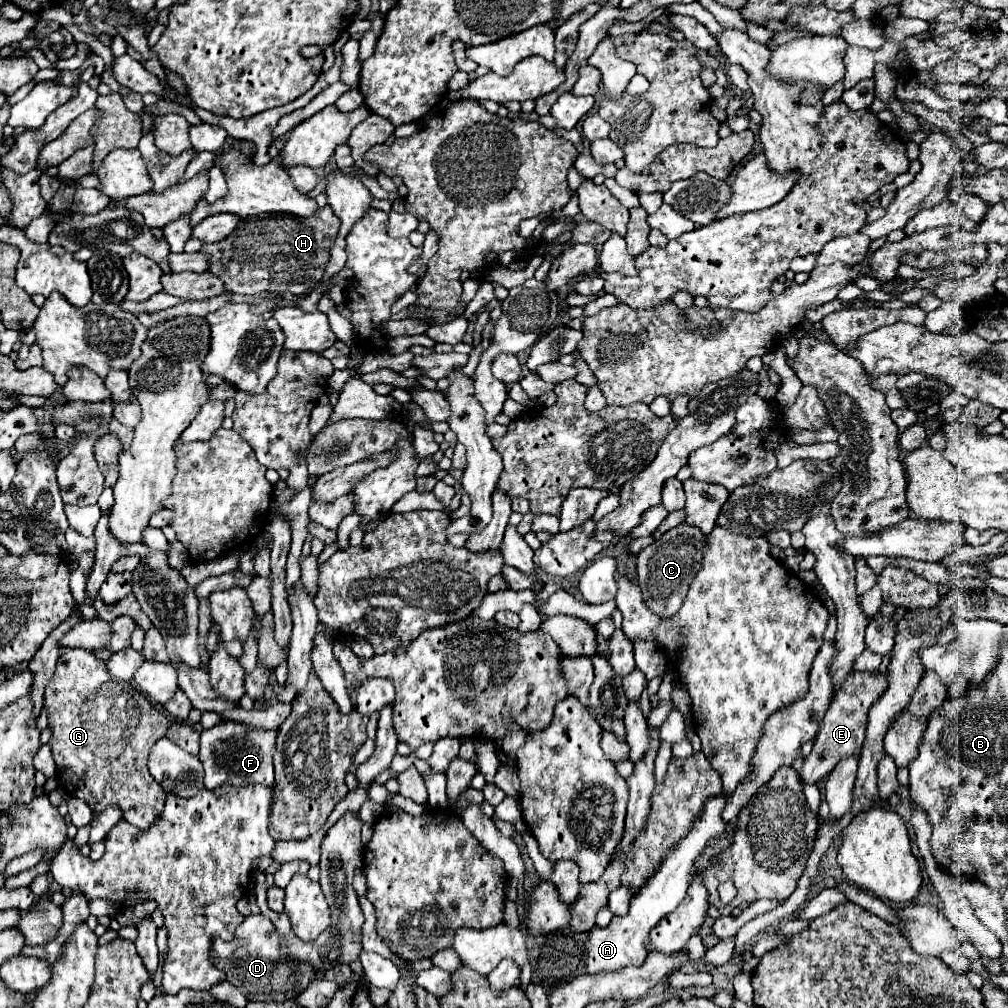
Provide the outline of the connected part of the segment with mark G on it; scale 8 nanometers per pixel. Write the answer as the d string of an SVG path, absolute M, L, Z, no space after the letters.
M63 649L63 651L61 651L59 661L57 661L57 667L55 667L55 673L53 673L53 677L49 679L49 683L47 683L47 687L45 687L45 707L47 707L47 711L49 711L49 727L53 729L53 737L51 737L49 745L51 745L53 761L55 761L57 769L59 769L59 771L57 771L57 777L59 777L63 789L65 789L71 797L83 799L83 801L91 807L93 817L97 817L103 809L107 809L107 807L111 807L111 805L117 805L117 807L121 809L121 813L123 813L123 819L129 821L131 825L135 825L135 827L139 827L139 829L147 829L147 827L151 827L151 823L155 823L155 819L157 819L157 817L161 815L161 811L163 811L163 805L165 805L165 793L161 791L161 787L153 781L153 777L151 777L149 771L147 771L149 749L151 749L161 737L167 737L167 739L171 739L171 741L175 741L175 745L183 747L183 751L193 753L193 755L199 753L199 731L197 731L193 725L187 725L187 723L175 723L171 717L163 715L155 705L151 705L151 703L149 703L149 701L147 701L137 689L133 689L131 683L125 683L125 681L117 681L117 679L113 679L113 677L107 673L105 661L97 659L97 657L93 655L93 651L85 651L85 649Z

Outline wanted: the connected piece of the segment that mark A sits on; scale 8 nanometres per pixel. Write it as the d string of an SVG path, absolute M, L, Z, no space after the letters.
M725 795L711 797L705 803L703 815L695 821L693 829L687 833L683 841L675 845L675 849L669 851L667 859L659 867L659 871L649 879L649 883L631 899L629 913L625 917L613 917L607 927L593 927L589 933L589 939L585 943L585 973L597 975L601 971L619 971L623 967L639 967L645 963L647 957L647 935L651 929L659 923L661 917L675 911L675 907L683 901L687 893L687 885L691 881L691 871L695 865L695 859L705 851L709 845L709 839L721 837L725 833L725 823L721 819L721 811L725 807Z

